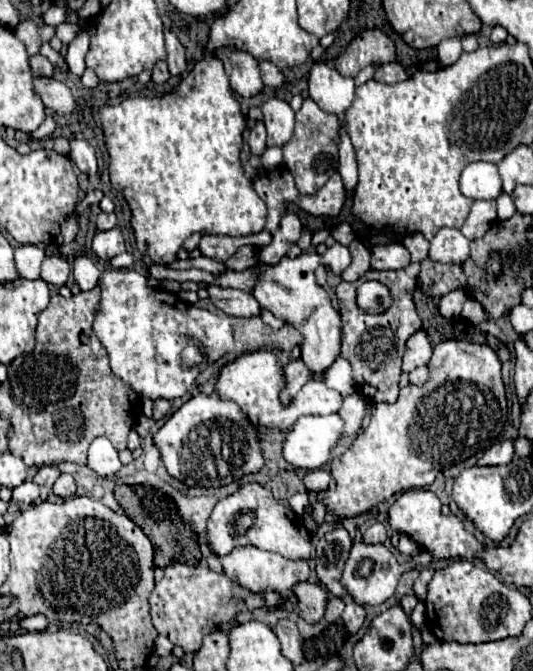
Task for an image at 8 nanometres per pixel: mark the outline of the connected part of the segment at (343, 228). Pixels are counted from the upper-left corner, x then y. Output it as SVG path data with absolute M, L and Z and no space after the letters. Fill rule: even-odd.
M341 222L331 234L333 234L333 238L335 238L339 244L343 244L343 246L349 246L349 244L353 242L353 230L351 230L351 226L349 226L347 222Z

